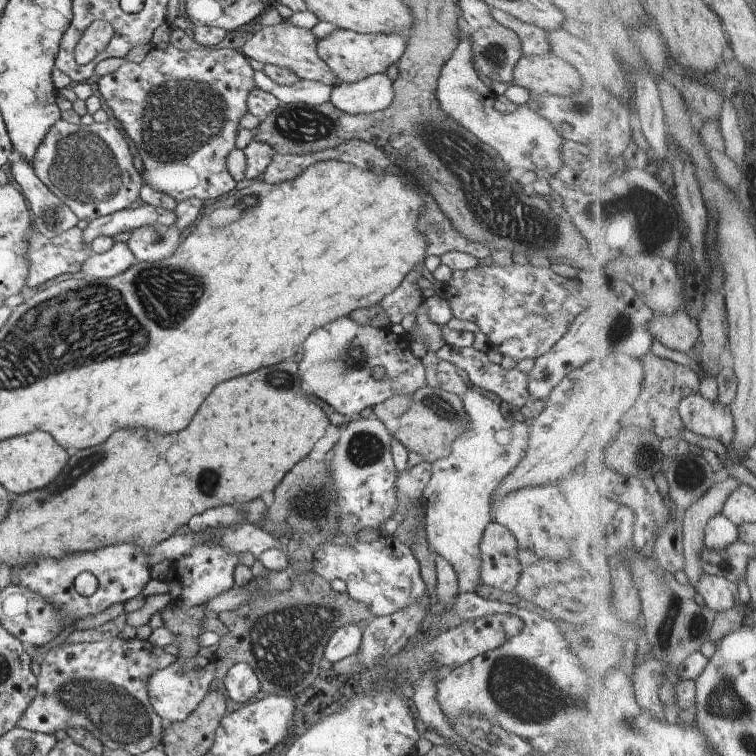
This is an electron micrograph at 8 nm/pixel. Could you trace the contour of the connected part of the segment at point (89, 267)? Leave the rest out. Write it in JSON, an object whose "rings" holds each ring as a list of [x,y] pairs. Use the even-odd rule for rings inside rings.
{"rings":[[[114,243],[110,250],[92,255],[83,264],[78,277],[92,279],[116,276],[128,270],[136,262],[138,260],[127,243]]]}

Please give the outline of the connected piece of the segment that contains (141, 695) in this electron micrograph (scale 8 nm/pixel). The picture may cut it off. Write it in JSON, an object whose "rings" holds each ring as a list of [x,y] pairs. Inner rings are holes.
{"rings":[[[116,637],[95,643],[57,645],[41,659],[37,693],[24,714],[21,714],[17,726],[37,733],[54,735],[56,731],[66,730],[68,726],[76,723],[94,734],[106,749],[128,749],[133,755],[153,749],[163,742],[165,725],[153,709],[147,684],[154,673],[169,667],[175,658],[175,655],[166,653],[163,648],[154,646],[149,640],[136,637],[128,640]]]}

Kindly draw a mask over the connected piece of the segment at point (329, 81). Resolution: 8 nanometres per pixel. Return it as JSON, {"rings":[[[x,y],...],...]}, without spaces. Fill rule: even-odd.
{"rings":[[[283,20],[274,26],[264,27],[250,35],[240,51],[248,59],[254,58],[254,60],[264,64],[287,68],[300,79],[320,81],[328,86],[335,87],[338,85],[335,72],[331,72],[331,68],[320,58],[317,53],[317,42],[318,38],[310,29],[298,28],[290,21]]]}

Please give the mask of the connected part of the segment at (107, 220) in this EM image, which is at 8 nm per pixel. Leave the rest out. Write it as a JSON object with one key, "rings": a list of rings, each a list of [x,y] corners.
{"rings":[[[142,204],[136,208],[122,209],[115,213],[98,217],[88,222],[88,227],[83,230],[83,237],[87,243],[91,243],[98,237],[112,237],[120,232],[132,232],[143,226],[161,224],[172,227],[176,222],[175,211],[169,211],[162,207]]]}

